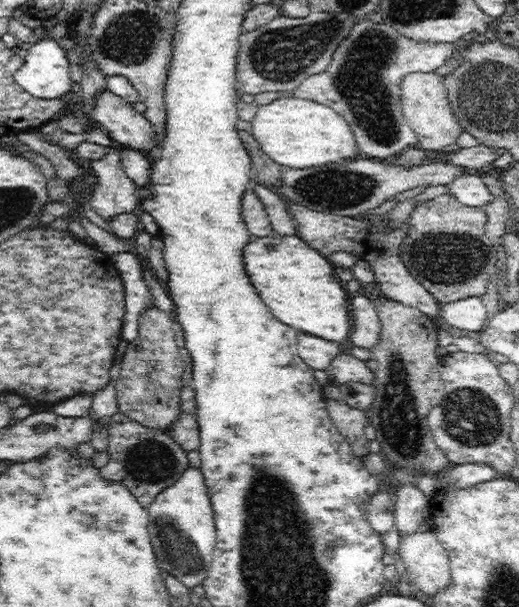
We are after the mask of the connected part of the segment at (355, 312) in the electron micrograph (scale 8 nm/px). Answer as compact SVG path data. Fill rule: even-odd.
M363 295L353 299L351 303L351 317L353 333L351 335L352 346L363 349L371 349L379 341L382 333L382 324L376 311L375 301L371 301Z

